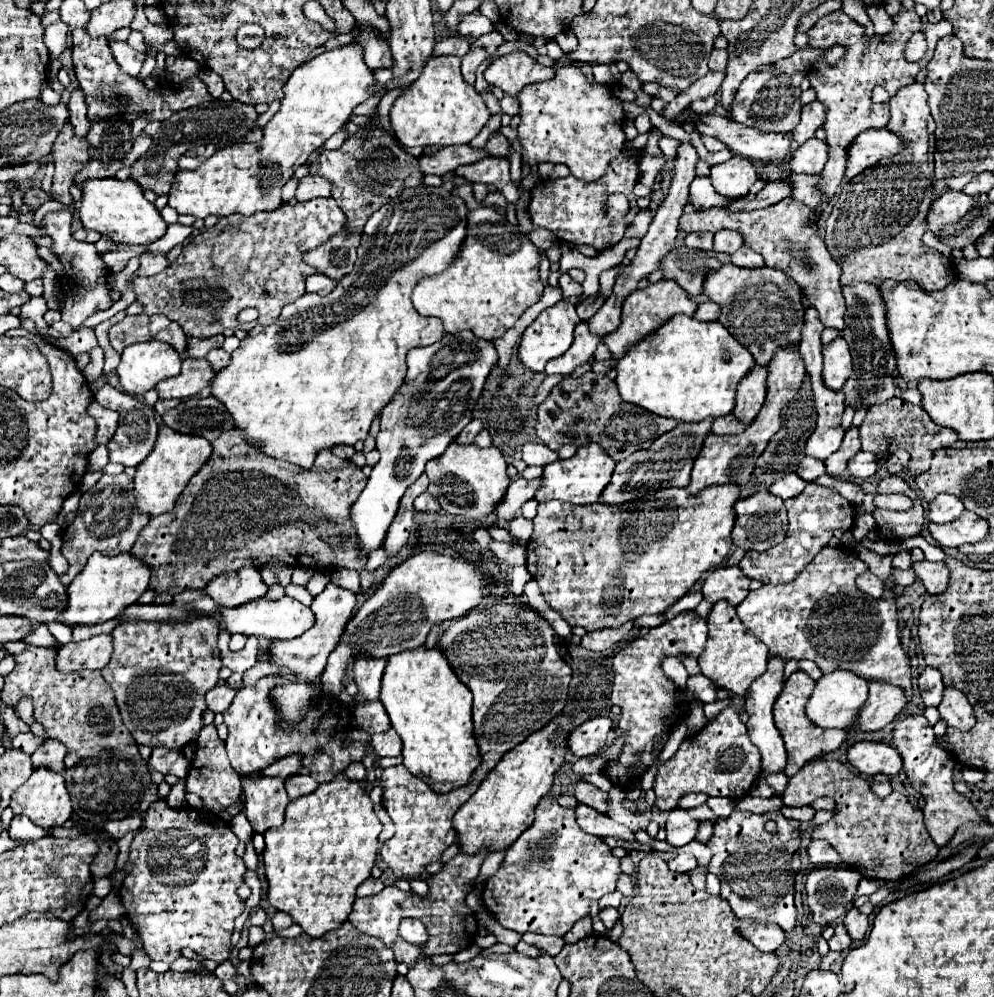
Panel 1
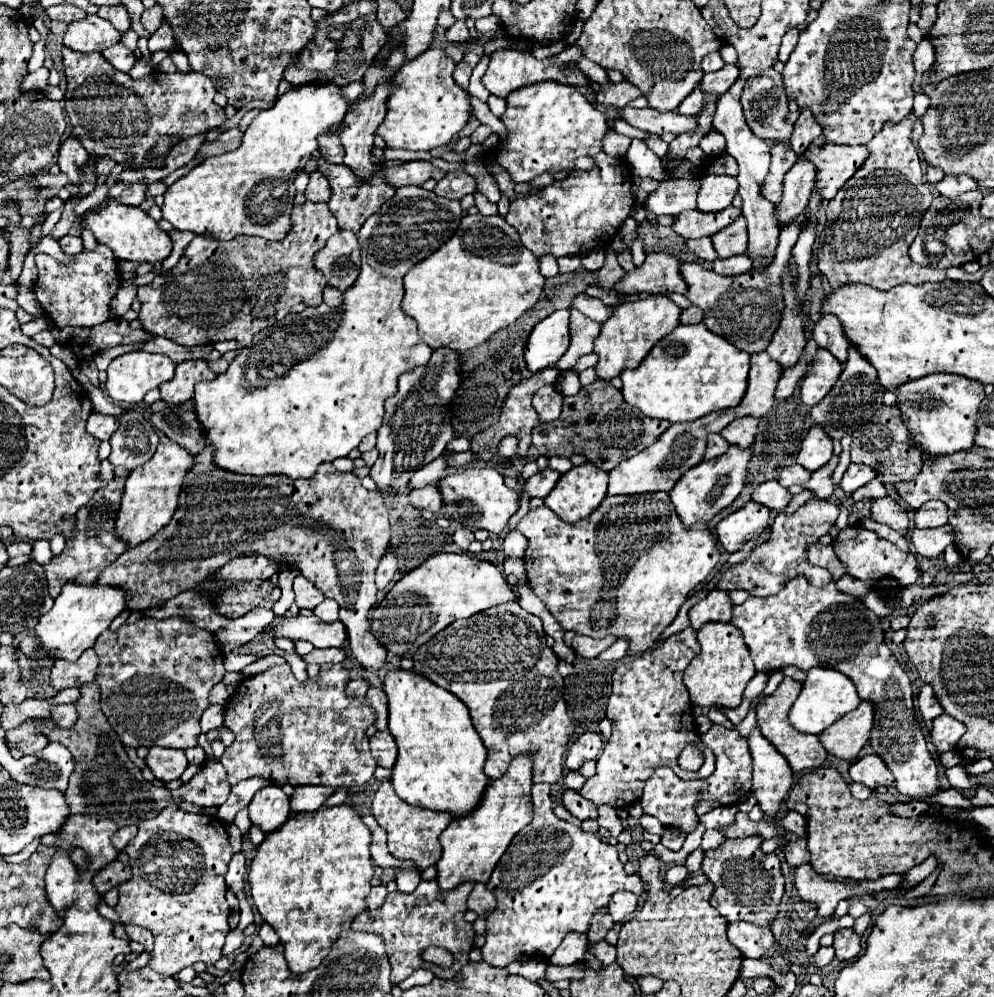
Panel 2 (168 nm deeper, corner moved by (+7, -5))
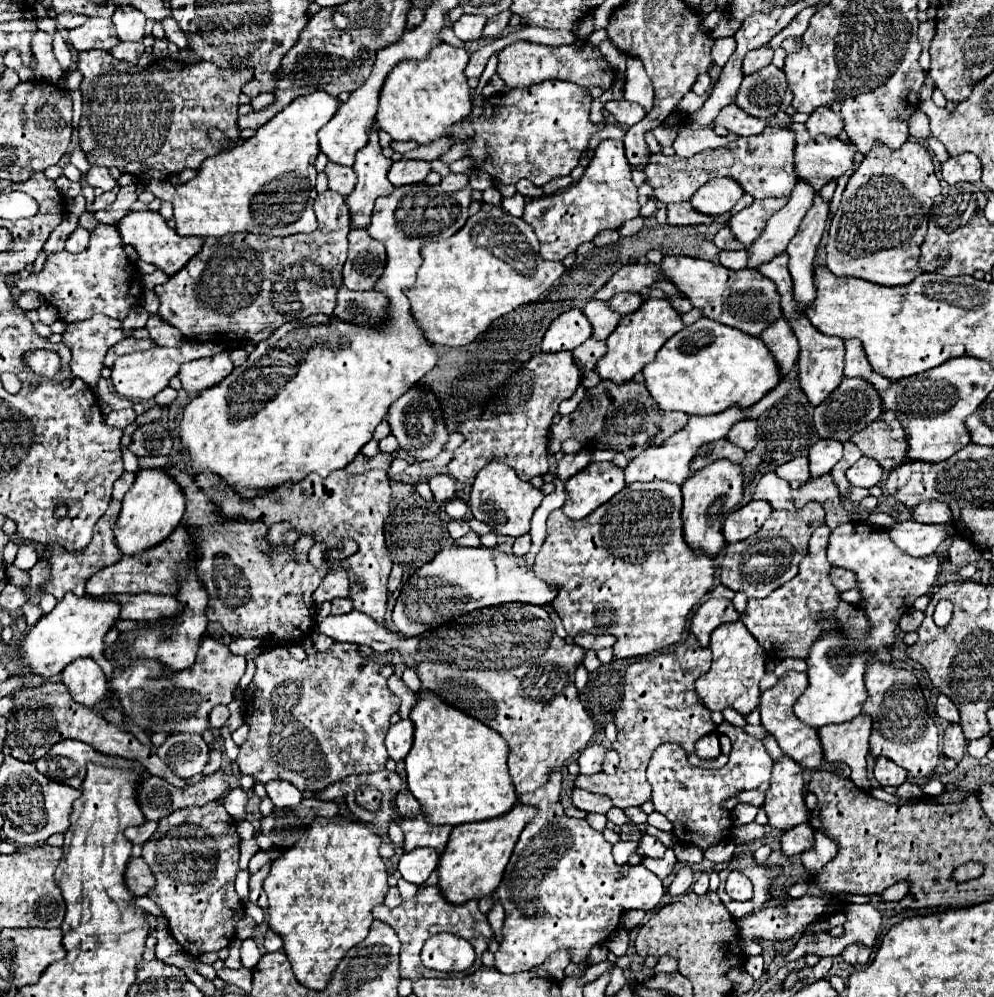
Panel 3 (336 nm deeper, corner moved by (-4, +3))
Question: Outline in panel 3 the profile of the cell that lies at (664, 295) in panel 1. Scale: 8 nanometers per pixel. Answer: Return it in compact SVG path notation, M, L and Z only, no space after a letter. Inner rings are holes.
M649 299L639 307L639 311L625 315L619 323L619 327L607 337L609 351L597 361L595 371L603 381L613 381L617 385L631 381L647 363L651 363L657 355L657 351L665 345L667 339L671 339L675 333L683 329L681 315L671 307L667 299Z

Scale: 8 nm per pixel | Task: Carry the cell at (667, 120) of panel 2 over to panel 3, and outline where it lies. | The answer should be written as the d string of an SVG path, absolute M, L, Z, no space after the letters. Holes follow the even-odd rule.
M621 99L621 101L607 101L603 105L603 109L609 111L615 117L615 121L619 125L625 125L625 127L633 127L635 123L639 123L645 117L645 111L643 111L641 105L625 101L625 99Z

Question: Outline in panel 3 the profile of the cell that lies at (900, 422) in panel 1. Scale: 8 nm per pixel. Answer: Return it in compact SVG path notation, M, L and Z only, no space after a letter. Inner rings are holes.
M883 411L869 427L851 435L849 441L855 443L865 457L875 459L887 471L903 463L903 453L907 449L905 431L899 419L895 419L895 413L889 411Z

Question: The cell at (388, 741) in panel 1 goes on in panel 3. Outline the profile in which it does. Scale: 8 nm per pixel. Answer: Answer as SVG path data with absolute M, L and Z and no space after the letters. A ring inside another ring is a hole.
M401 719L399 723L395 723L389 729L385 745L387 745L389 757L393 761L401 761L407 757L411 745L413 745L413 731L415 731L415 727L413 727L411 719Z

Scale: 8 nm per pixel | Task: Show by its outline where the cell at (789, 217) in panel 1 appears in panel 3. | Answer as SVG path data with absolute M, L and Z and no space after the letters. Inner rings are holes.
M847 339L845 351L847 351L845 353L845 377L861 377L867 383L871 383L877 391L885 391L891 385L889 379L871 371L871 365L867 363L867 357L863 355L863 347L857 339Z

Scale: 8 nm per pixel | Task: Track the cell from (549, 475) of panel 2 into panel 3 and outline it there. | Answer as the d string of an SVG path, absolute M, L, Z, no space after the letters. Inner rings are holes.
M581 449L575 455L565 455L557 465L557 479L567 481L569 477L585 469L589 463L591 463L591 449Z

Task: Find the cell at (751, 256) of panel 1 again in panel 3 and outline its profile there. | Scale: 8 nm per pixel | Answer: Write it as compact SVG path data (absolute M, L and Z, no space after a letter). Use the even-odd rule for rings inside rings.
M721 251L719 263L727 269L745 269L747 265L747 251Z

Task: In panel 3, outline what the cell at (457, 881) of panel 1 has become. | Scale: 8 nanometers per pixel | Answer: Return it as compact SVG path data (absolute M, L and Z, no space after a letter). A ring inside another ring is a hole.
M419 887L417 895L411 901L403 901L401 907L395 907L395 909L389 909L387 905L377 905L373 909L373 917L391 925L393 931L397 933L401 941L401 979L411 979L411 981L417 981L419 977L427 977L427 969L419 959L421 947L427 937L437 933L451 933L467 939L477 953L477 961L469 971L475 971L481 967L481 955L489 947L489 941L493 939L493 931L487 921L487 915L479 911L477 901L469 901L465 905L451 905L443 899L437 887Z

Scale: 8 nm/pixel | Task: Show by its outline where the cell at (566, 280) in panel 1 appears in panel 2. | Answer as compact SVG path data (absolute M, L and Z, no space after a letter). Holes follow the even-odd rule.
M584 293L576 295L570 303L572 309L578 309L580 313L584 313L586 317L590 317L592 321L598 321L598 323L604 323L610 315L612 315L612 309L608 309L600 299L594 299L594 297L588 297Z

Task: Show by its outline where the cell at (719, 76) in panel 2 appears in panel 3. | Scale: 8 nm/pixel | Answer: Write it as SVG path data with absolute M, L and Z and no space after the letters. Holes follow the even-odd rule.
M761 47L761 49L749 51L745 55L745 61L743 61L743 73L749 75L749 73L755 73L755 71L767 67L771 63L771 59L773 59L773 53L775 51L769 49L769 47Z

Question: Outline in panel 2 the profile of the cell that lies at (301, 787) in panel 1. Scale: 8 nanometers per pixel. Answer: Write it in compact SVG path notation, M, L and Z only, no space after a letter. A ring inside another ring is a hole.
M300 785L294 787L294 793L290 797L290 807L292 811L316 811L324 801L332 795L330 787L314 787L314 785Z

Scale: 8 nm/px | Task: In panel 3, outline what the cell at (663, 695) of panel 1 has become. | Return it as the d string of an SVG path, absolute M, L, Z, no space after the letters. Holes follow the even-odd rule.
M689 635L683 643L675 645L667 653L645 657L633 663L625 673L625 693L619 711L615 713L617 725L617 739L611 747L617 751L621 763L615 775L577 775L575 787L587 789L591 793L605 795L613 801L615 807L641 807L645 801L651 799L651 785L645 779L647 763L653 751L663 743L679 743L689 755L689 763L703 769L719 769L727 763L731 743L729 739L721 741L721 755L717 759L701 761L695 753L695 743L715 731L715 723L711 721L711 713L695 699L695 681L707 673L711 667L711 651L699 647L697 639Z

